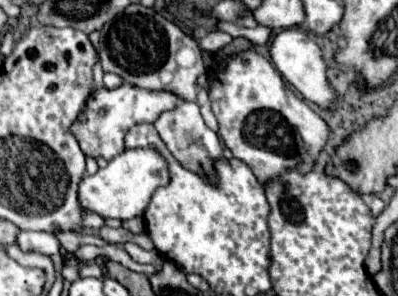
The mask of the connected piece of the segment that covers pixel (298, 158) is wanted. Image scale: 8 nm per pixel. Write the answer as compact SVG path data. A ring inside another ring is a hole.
M254 50L240 52L228 58L226 66L218 72L218 78L210 78L210 82L212 86L208 96L212 102L212 112L220 126L218 134L224 140L224 144L232 150L234 158L250 166L250 170L254 172L260 184L268 184L276 176L282 176L288 170L298 170L300 174L308 174L318 166L318 158L328 142L330 128L302 98L296 96L296 92L284 82L282 74L268 58L264 58Z

